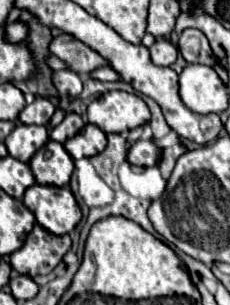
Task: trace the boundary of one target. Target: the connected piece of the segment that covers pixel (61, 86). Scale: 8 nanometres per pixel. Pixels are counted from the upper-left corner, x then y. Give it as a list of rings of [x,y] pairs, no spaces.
[[[58,70],[58,72],[54,72],[54,86],[58,88],[58,92],[62,96],[68,96],[70,100],[80,96],[80,92],[82,92],[82,80],[72,70]]]

